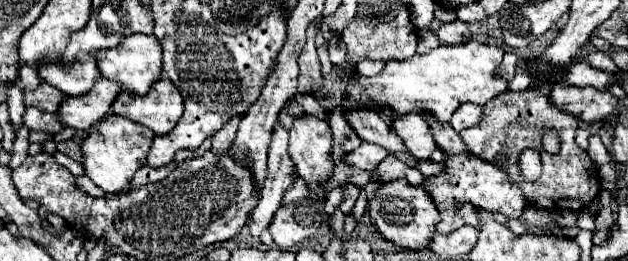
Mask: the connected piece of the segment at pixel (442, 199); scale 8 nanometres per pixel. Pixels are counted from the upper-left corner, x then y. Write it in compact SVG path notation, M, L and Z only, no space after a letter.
M446 154L444 172L426 178L426 192L430 194L430 198L434 200L438 212L442 216L440 224L436 226L436 230L440 234L450 234L450 232L458 230L460 226L464 226L464 220L458 216L458 204L470 202L474 208L500 212L506 218L520 218L522 216L524 202L526 202L524 192L508 180L506 170L502 170L500 166L490 166L490 164L496 164L496 162L482 160L474 154L458 154L458 156Z

